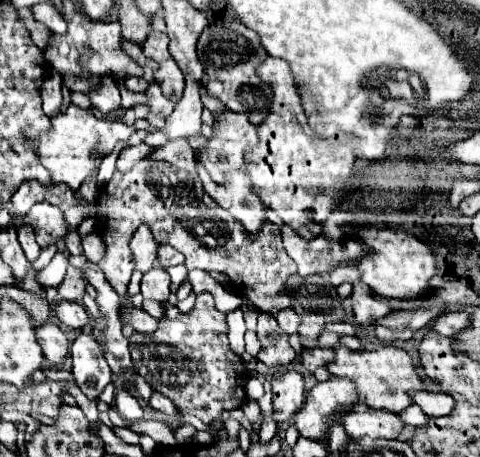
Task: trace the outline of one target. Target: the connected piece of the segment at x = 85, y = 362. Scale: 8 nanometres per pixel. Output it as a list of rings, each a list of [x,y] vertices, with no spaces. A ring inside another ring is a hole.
[[[78,335],[78,339],[72,343],[72,359],[72,375],[76,379],[76,385],[88,399],[96,401],[104,387],[112,381],[112,371],[104,361],[98,343],[94,343],[92,335]]]

